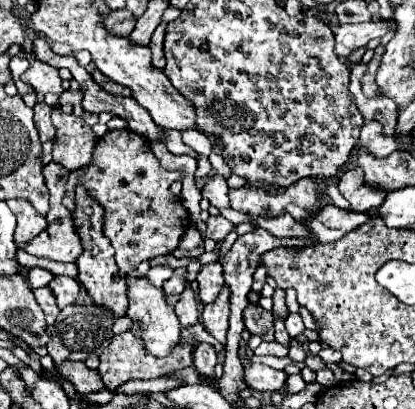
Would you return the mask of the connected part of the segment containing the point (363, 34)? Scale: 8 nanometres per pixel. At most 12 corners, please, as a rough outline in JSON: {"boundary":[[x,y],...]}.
{"boundary":[[395,19],[333,27],[335,51],[347,57],[351,49],[375,37],[395,33]]}

